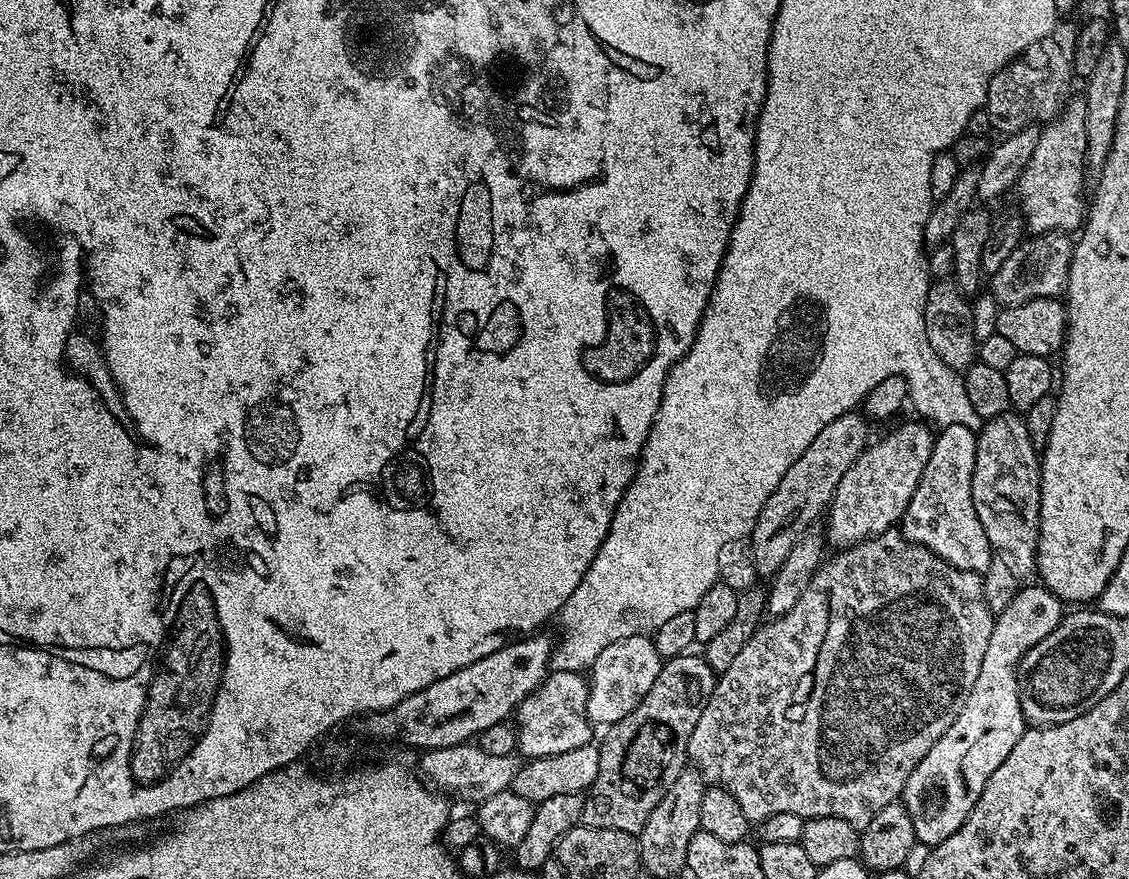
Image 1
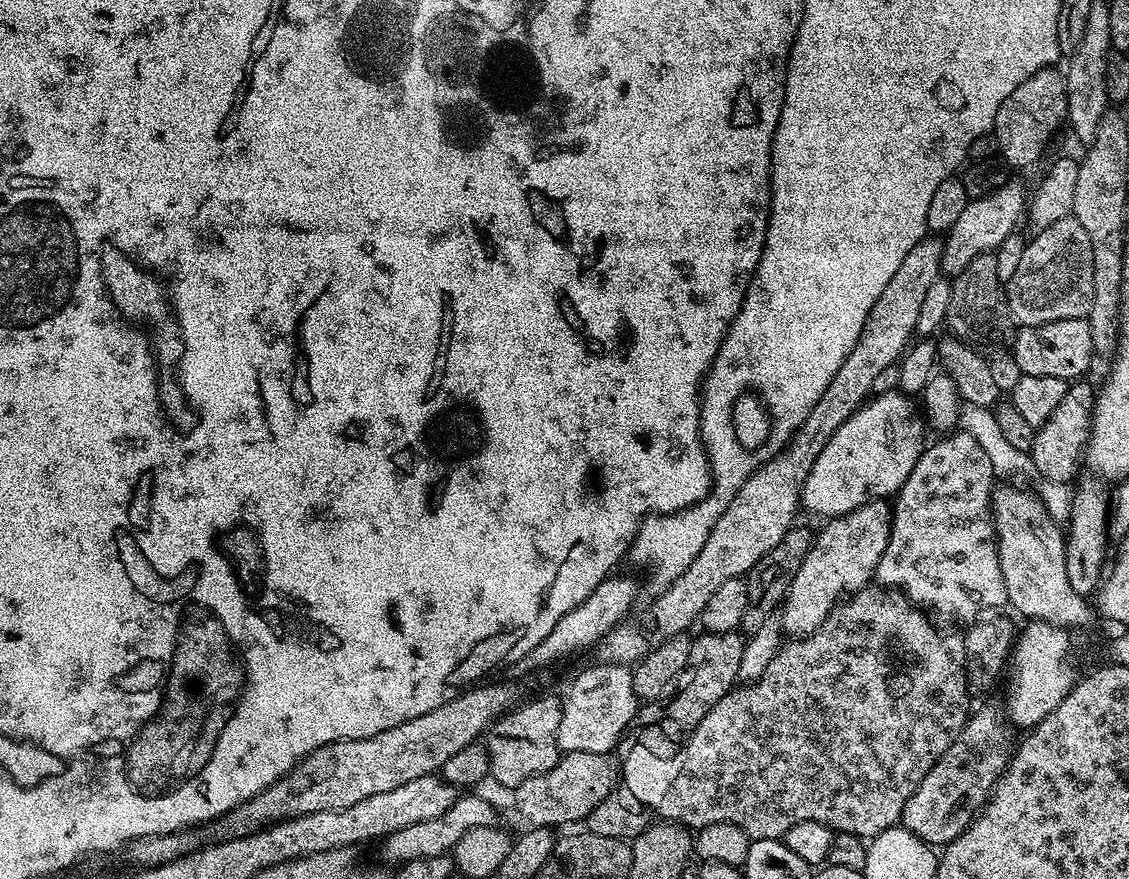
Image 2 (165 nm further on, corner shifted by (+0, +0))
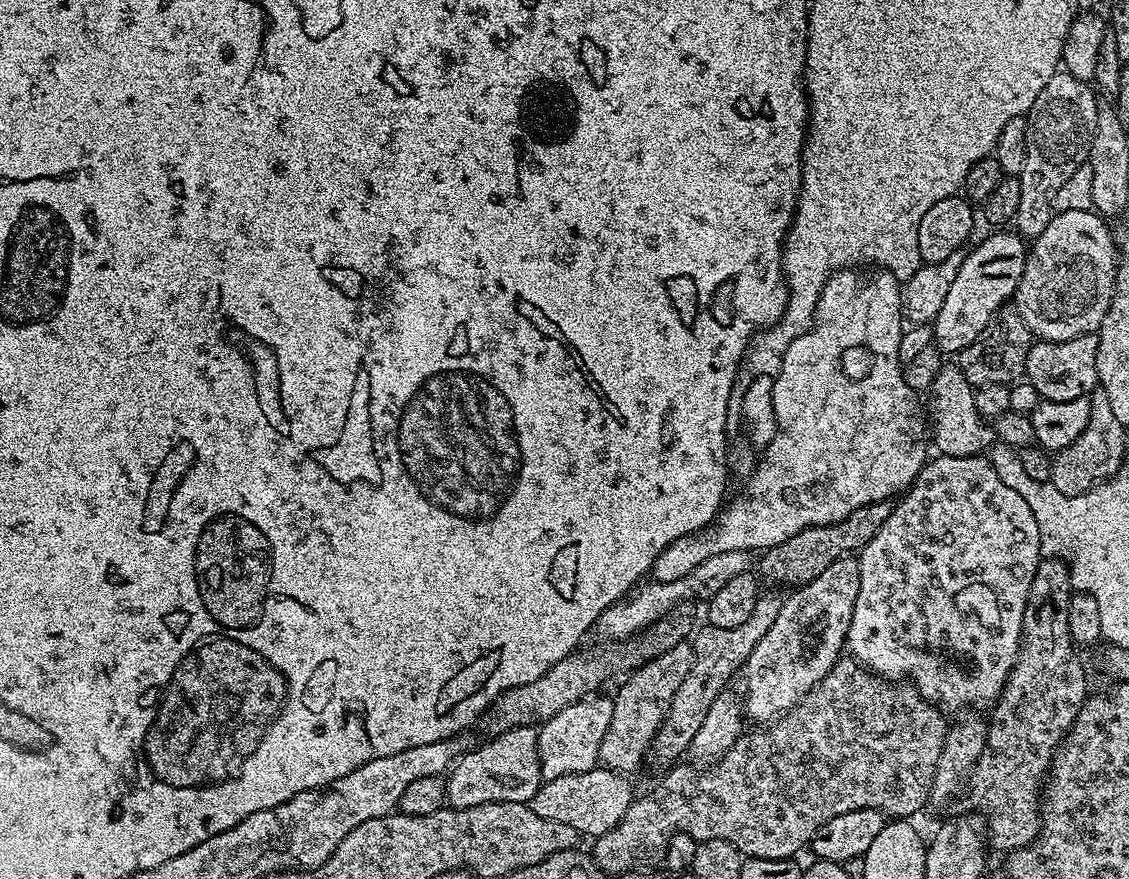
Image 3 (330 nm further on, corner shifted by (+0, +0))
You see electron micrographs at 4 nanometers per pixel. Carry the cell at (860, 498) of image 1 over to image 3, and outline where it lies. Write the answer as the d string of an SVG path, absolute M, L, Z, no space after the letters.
M855 555L843 556L841 560L835 560L833 564L826 566L826 570L822 570L822 574L818 574L818 578L814 578L809 584L799 585L793 591L796 593L785 599L782 610L778 610L774 626L770 626L762 642L754 646L754 654L750 654L742 669L742 703L749 721L757 720L757 725L764 726L773 720L779 720L794 705L806 700L810 690L820 684L837 660L841 659L850 630L850 618L854 614L854 602L858 598L859 581L859 559Z

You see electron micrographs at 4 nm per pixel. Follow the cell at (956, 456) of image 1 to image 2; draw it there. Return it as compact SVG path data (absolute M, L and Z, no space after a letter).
M967 430L953 431L951 434L943 435L937 444L929 443L923 454L918 458L918 462L914 462L914 470L910 470L910 478L906 478L906 482L894 497L894 503L891 505L890 542L886 542L886 550L876 567L875 583L888 590L903 592L913 604L921 609L929 610L928 608L933 608L944 620L968 620L967 622L972 622L989 610L1003 609L1000 607L1005 607L1008 604L1008 595L1006 594L1006 582L1002 582L1002 566L998 564L996 527L992 521L992 494L997 480L996 471L994 466L990 466L990 457L986 455L986 450L982 450L982 446L978 446L978 442L974 442L974 438Z

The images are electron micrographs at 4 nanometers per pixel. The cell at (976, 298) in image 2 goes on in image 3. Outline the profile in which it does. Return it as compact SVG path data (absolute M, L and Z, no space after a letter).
M1005 306L997 312L994 319L986 326L986 330L982 330L982 334L978 334L978 338L974 338L970 346L960 351L958 367L974 389L987 384L1011 385L1012 380L1018 379L1019 376L1021 379L1025 375L1026 358L1033 343L1032 331L1026 326L1019 312L1015 307Z

